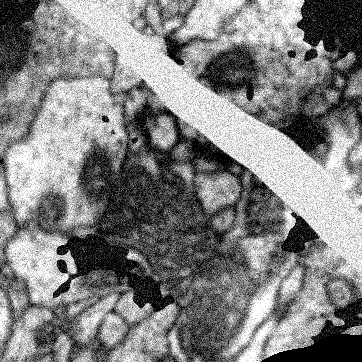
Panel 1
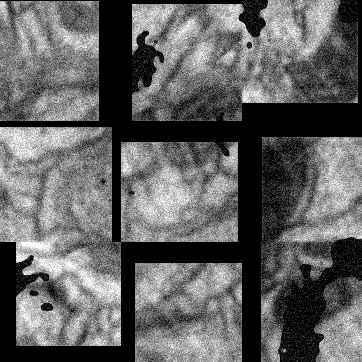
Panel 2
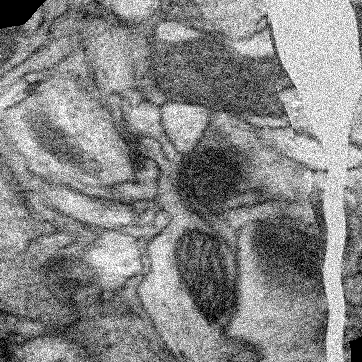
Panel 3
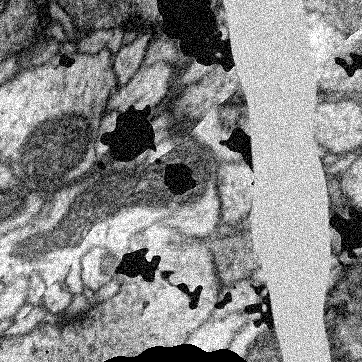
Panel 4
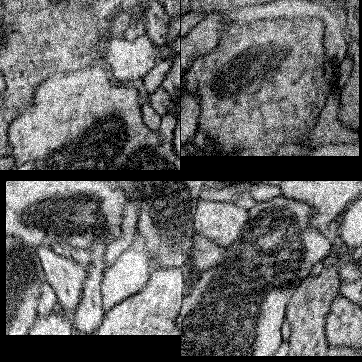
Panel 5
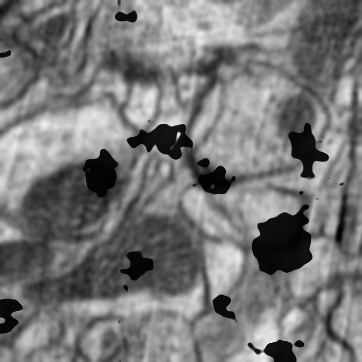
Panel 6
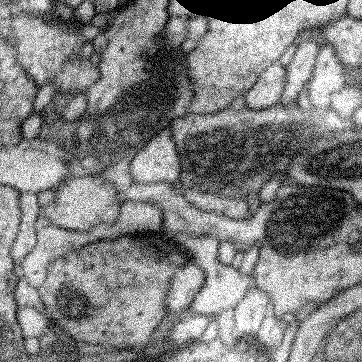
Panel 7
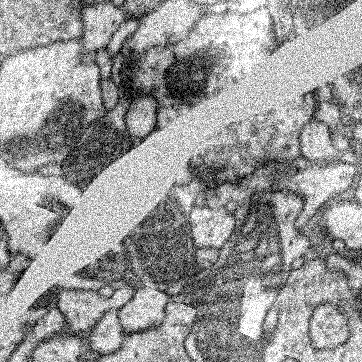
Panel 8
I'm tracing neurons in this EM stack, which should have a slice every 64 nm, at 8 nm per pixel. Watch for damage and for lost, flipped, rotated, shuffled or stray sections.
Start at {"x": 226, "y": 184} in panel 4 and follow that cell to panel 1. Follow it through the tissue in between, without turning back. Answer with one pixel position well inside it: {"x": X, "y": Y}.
{"x": 218, "y": 190}

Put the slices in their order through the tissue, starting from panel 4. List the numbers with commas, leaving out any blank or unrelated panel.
4, 6, 7, 2, 3, 5, 8, 1

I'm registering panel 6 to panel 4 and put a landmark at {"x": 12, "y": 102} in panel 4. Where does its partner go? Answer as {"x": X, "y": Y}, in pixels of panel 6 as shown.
{"x": 3, "y": 157}

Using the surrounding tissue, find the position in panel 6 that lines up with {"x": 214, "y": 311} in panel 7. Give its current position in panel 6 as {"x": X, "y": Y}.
{"x": 179, "y": 103}

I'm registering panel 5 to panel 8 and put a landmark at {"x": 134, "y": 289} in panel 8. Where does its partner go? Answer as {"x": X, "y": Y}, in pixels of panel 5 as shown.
{"x": 116, "y": 257}

